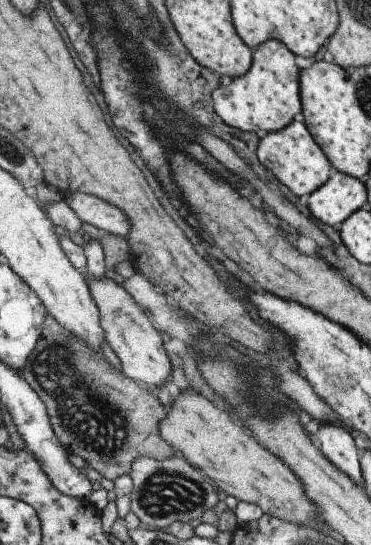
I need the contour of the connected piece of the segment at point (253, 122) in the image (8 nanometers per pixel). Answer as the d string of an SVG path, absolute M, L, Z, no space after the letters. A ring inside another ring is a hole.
M268 40L260 44L252 53L252 65L244 75L233 78L231 85L223 87L219 85L212 92L212 103L215 112L226 125L239 129L243 132L277 132L284 129L294 121L295 115L302 112L300 101L299 77L300 69L295 63L295 55L278 40Z

